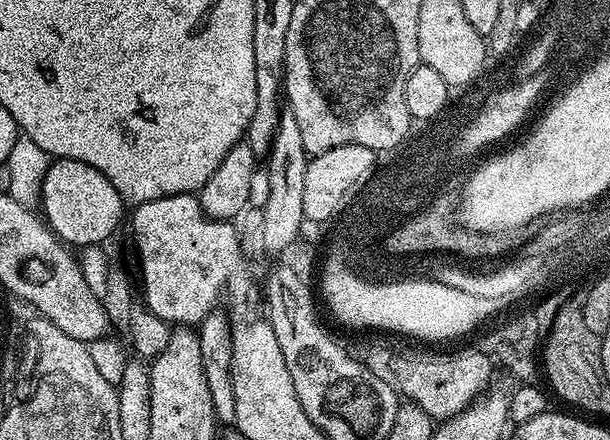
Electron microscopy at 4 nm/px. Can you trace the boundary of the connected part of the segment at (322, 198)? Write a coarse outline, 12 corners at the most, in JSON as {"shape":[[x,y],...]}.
{"shape":[[369,146],[310,157],[303,214],[334,221],[377,171]]}

